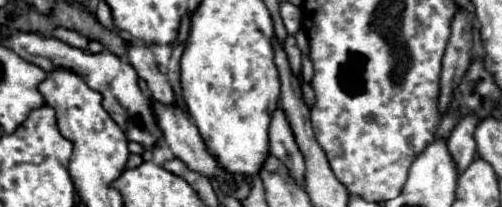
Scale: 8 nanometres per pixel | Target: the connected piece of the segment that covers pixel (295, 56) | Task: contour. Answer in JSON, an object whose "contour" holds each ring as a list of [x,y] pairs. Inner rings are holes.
{"contour":[[[288,36],[288,38],[286,38],[284,50],[287,54],[292,73],[299,77],[299,74],[301,73],[302,54],[298,46],[296,46],[296,40],[294,40],[292,36]]]}

